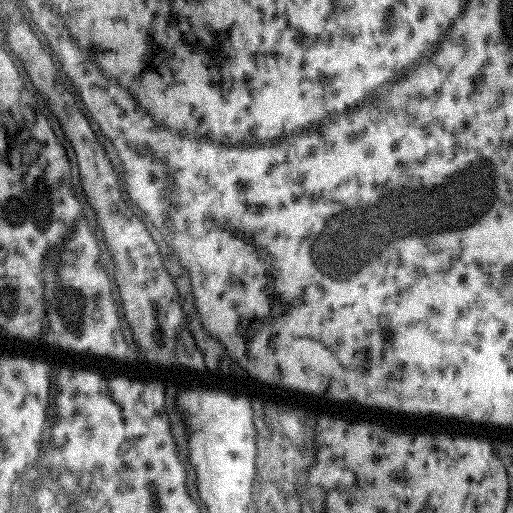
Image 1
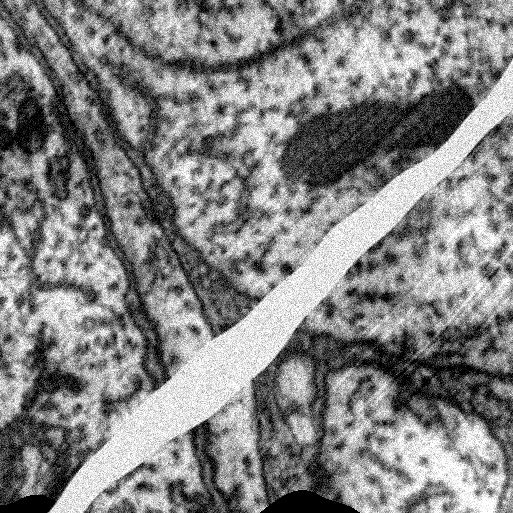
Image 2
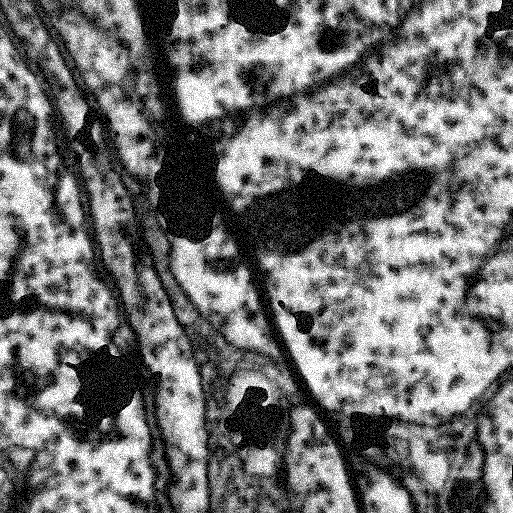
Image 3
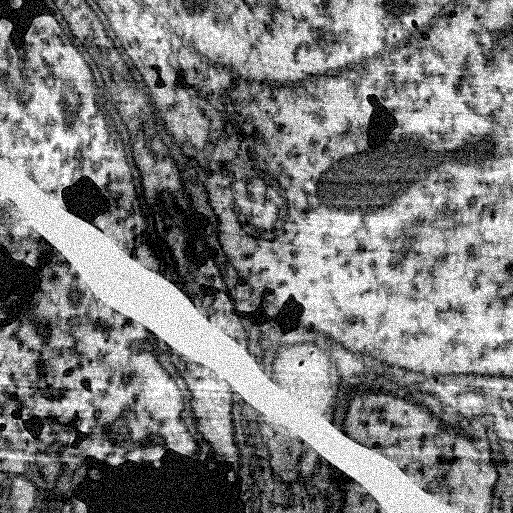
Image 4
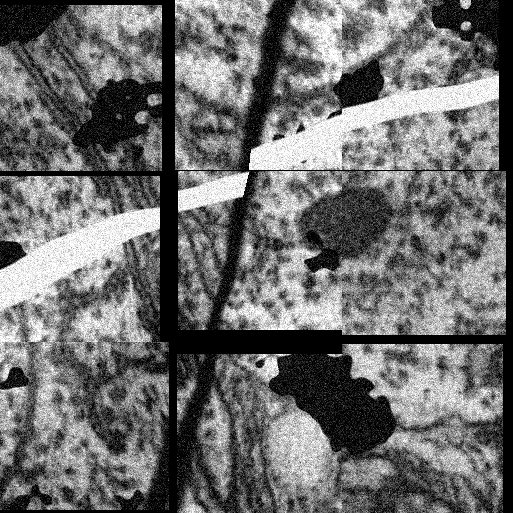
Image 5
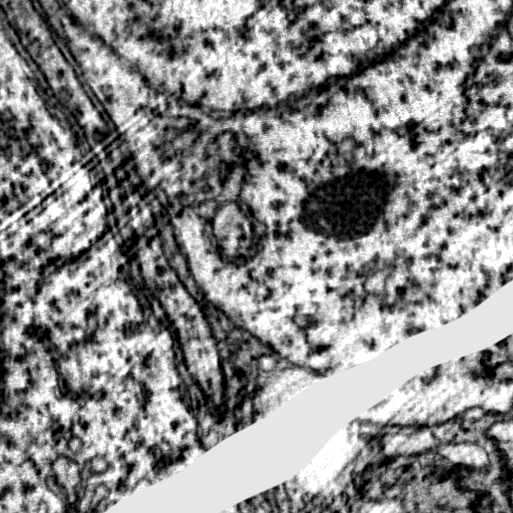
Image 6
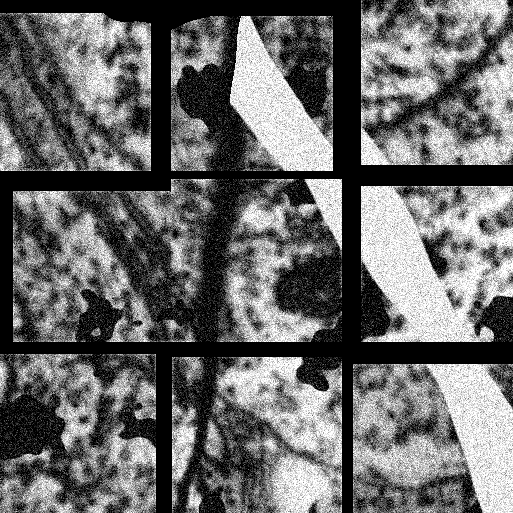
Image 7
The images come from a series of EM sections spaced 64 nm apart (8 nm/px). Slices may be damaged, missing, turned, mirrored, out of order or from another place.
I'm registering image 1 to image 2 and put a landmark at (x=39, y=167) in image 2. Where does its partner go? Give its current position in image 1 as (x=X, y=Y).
(x=51, y=246)

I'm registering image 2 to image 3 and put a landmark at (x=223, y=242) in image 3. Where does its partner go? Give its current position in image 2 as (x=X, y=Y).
(x=222, y=203)

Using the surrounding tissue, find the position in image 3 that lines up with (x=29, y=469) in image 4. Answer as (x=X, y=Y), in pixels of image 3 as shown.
(x=1, y=457)

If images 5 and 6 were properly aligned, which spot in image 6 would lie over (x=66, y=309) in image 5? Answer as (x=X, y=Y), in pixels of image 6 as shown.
(x=43, y=265)

